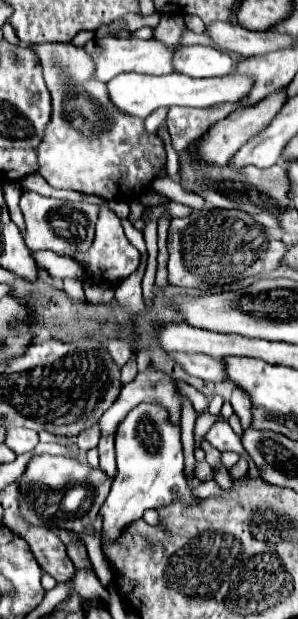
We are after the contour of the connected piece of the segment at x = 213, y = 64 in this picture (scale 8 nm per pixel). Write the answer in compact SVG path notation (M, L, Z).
M181 46L175 54L175 70L193 78L227 76L233 72L237 62L209 46Z

